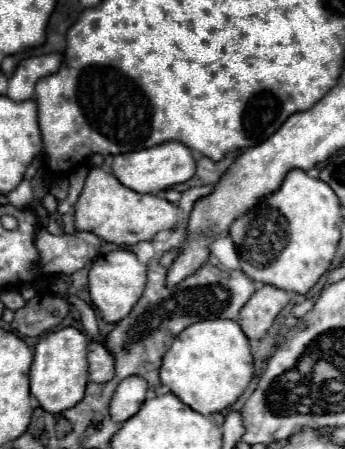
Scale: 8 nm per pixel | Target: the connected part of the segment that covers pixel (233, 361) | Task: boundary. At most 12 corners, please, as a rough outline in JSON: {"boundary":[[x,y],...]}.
{"boundary":[[234,320],[188,326],[162,358],[160,380],[208,416],[254,376]]}

